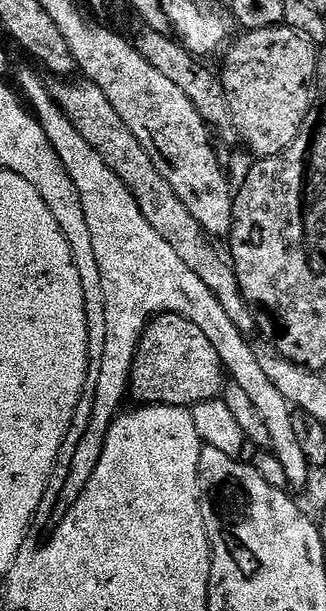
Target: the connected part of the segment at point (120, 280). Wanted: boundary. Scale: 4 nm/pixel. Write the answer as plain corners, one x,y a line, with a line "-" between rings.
28,68
22,69
16,80
19,95
42,126
50,146
54,146
54,154
58,154
66,174
70,174
78,190
82,214
90,230
90,243
94,246
94,259
98,262
98,274
102,278
102,298
106,302
106,350
102,350
102,358
98,361
100,373
94,390
92,417
82,442
72,456
68,477
60,491
60,501
56,503
57,513
68,512
70,506
78,502
82,490
86,490
86,482
90,482
94,470
98,470
104,439
125,407
124,396
126,400
130,392
132,364
136,360
140,340
148,329
150,318
165,314
194,322
194,326
198,326
198,330
210,338
210,346
218,350
218,358
224,364
231,383
242,386
250,402
254,402
254,410
258,410
270,434
270,452
282,464
289,485
293,489
306,487
310,469
294,431
294,409
268,381
258,358
254,358
249,337
240,332
238,326
234,326
226,310
222,310
222,302
210,294
210,286
206,286
206,282
202,282
202,278
198,278
198,274
194,274
194,270
190,270
190,266
178,258
170,242
166,242
166,238
162,238
162,234
158,234
158,230
154,230
154,226
142,218
142,210
138,210
138,202
134,194
130,194
126,182
122,182
122,178
118,178
118,174
114,174
114,170
102,162
98,150
94,150
94,146
90,146
90,142
78,134
70,118
66,118
52,97
49,85
44,85

